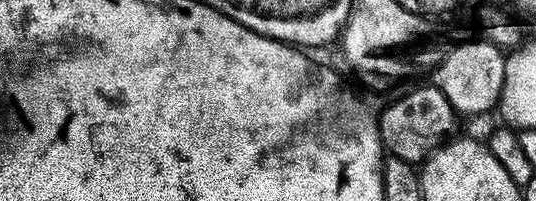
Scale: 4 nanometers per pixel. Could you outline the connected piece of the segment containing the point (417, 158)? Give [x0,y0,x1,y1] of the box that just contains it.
[380,83,459,163]

